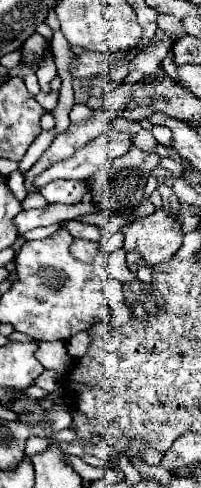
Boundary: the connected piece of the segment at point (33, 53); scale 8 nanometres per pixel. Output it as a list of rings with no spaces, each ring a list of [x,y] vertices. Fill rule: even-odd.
[[[34,33],[20,49],[22,49],[22,53],[24,53],[24,63],[26,65],[30,65],[30,61],[34,61],[34,63],[40,63],[42,61],[42,57],[44,57],[44,47],[46,47],[46,43],[44,43],[44,39],[38,35],[38,33]]]

